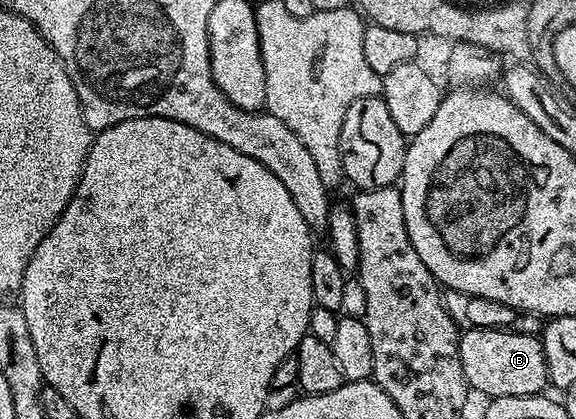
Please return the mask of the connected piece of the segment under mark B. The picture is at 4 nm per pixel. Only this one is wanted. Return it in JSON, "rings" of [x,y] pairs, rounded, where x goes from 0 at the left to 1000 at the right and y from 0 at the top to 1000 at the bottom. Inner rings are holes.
{"rings":[[[807,785],[799,802],[799,857],[802,888],[814,924],[833,940],[847,940],[849,952],[878,945],[936,943],[943,921],[953,919],[950,859],[939,809],[929,797],[894,797],[884,788],[821,788]]]}

